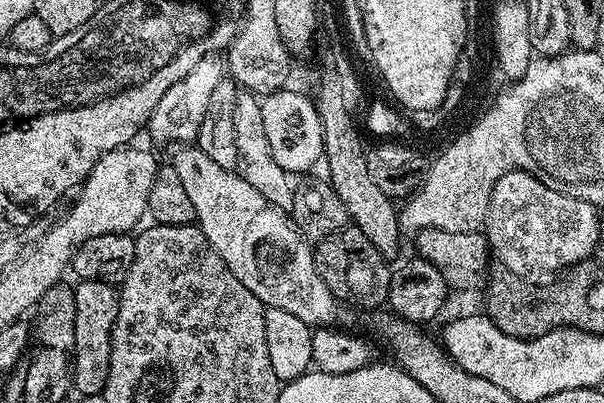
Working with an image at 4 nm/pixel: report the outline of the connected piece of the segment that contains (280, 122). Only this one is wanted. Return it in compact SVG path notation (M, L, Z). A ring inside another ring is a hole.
M292 88L277 90L262 99L261 117L265 120L265 136L269 136L269 148L273 152L273 160L288 175L296 176L307 170L315 161L323 158L323 133L321 118L314 101Z

